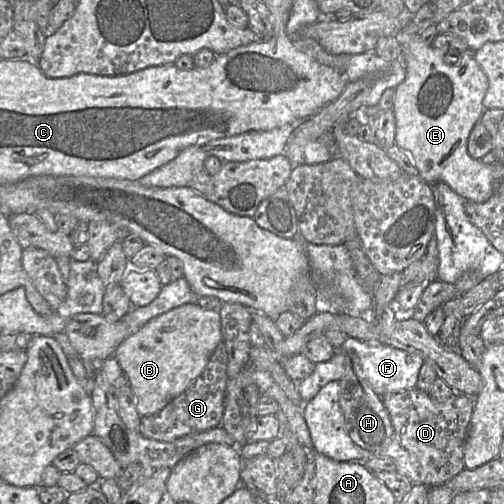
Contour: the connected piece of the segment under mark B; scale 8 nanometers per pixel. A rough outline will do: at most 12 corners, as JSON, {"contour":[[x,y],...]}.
{"contour":[[186,303],[116,349],[141,417],[203,372],[218,310]]}

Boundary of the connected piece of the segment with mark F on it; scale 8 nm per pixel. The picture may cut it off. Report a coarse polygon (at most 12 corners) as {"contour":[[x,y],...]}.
{"contour":[[348,336],[380,397],[416,387],[420,353]]}

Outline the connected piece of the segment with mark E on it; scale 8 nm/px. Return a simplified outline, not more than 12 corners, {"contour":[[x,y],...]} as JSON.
{"contour":[[412,21],[396,38],[395,144],[427,183],[487,201],[502,163],[468,153],[487,75]]}

